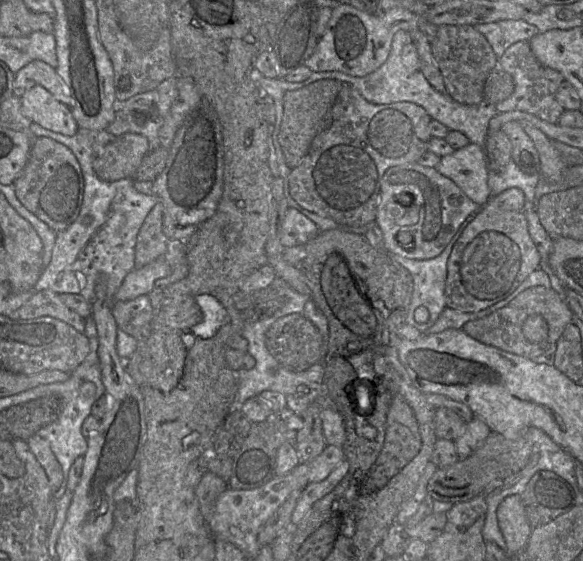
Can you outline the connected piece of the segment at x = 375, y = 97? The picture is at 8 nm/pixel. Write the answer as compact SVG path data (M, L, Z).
M399 30L393 37L391 51L382 66L377 70L362 76L351 76L340 71L321 71L313 72L310 77L302 82L289 82L283 78L268 78L257 72L257 83L274 101L275 105L275 125L272 128L273 143L276 144L280 124L284 112L283 99L288 91L293 91L305 87L312 82L321 79L335 79L353 85L360 94L370 103L390 104L397 102L411 102L422 107L432 120L439 121L450 131L463 133L472 144L483 146L488 134L490 120L498 113L494 105L483 101L477 105L464 105L456 102L448 94L443 94L435 90L426 80L420 70L409 72L402 63L402 49L411 41L411 34L404 30Z

